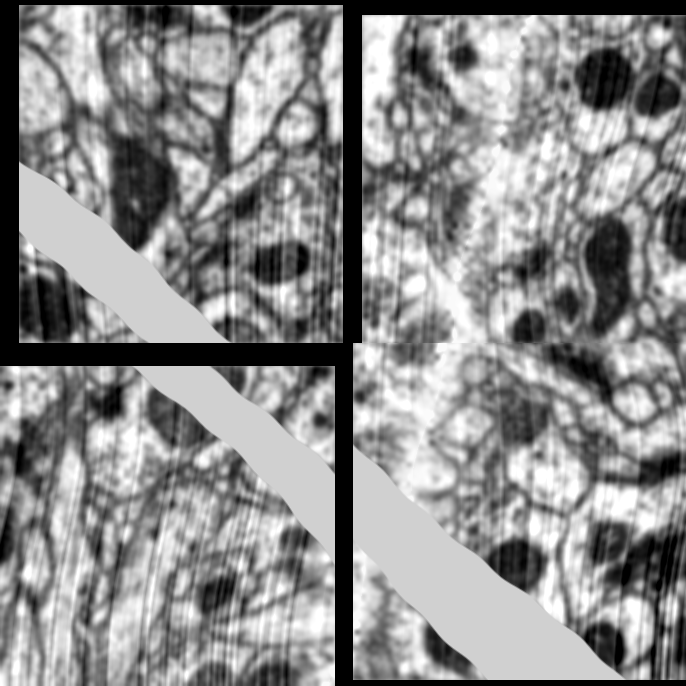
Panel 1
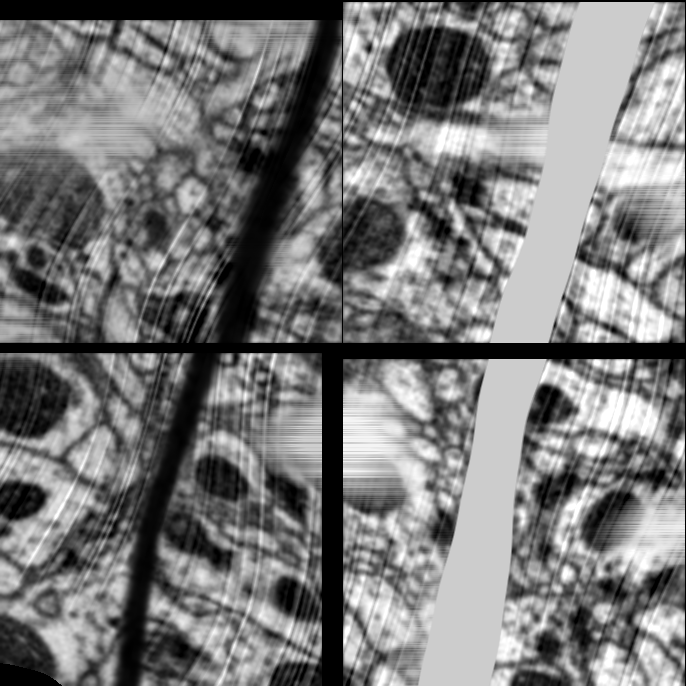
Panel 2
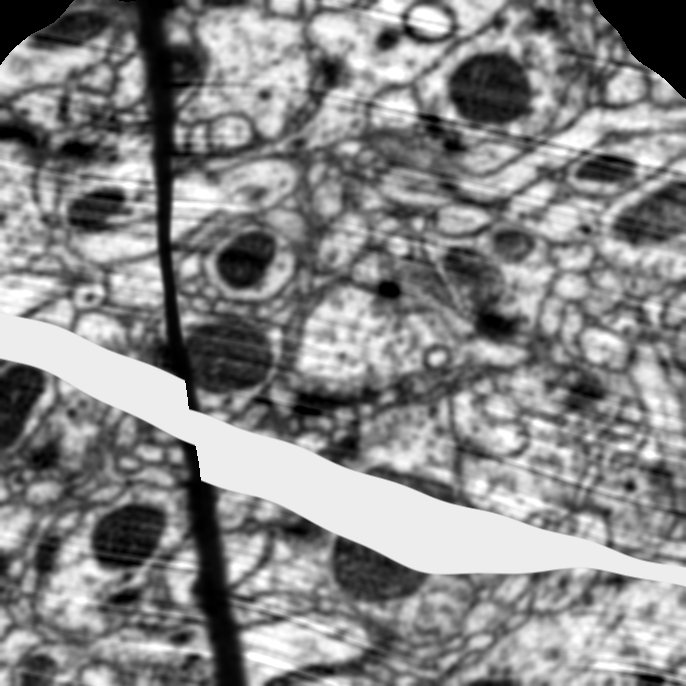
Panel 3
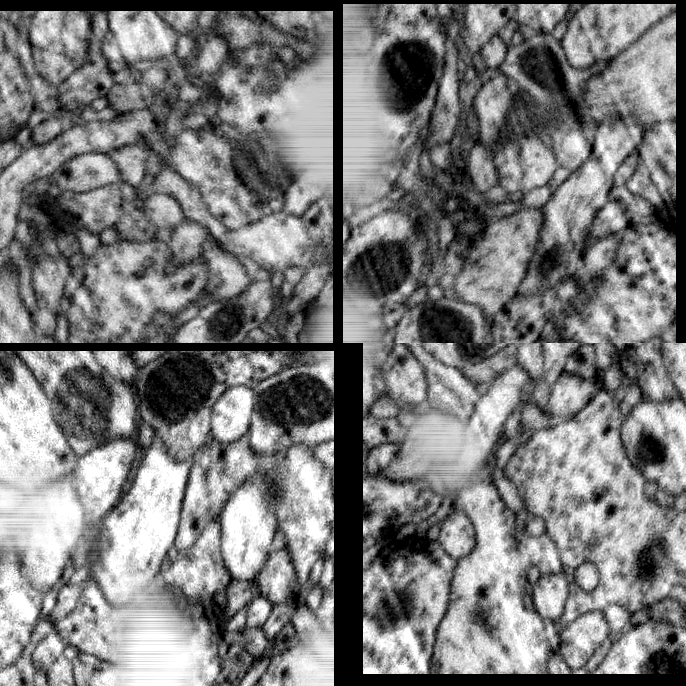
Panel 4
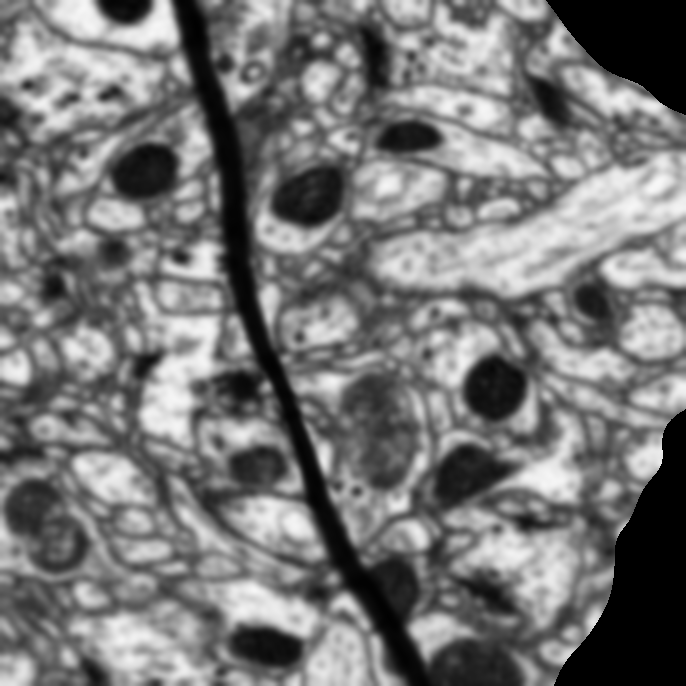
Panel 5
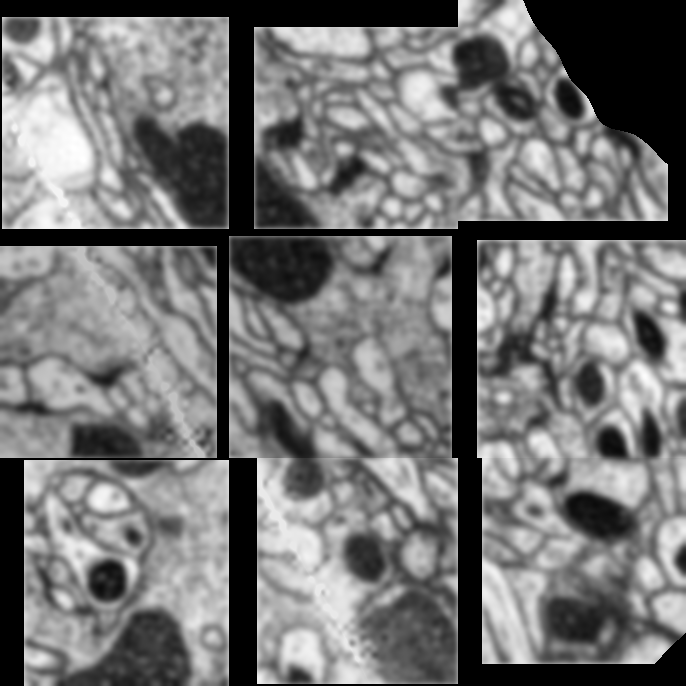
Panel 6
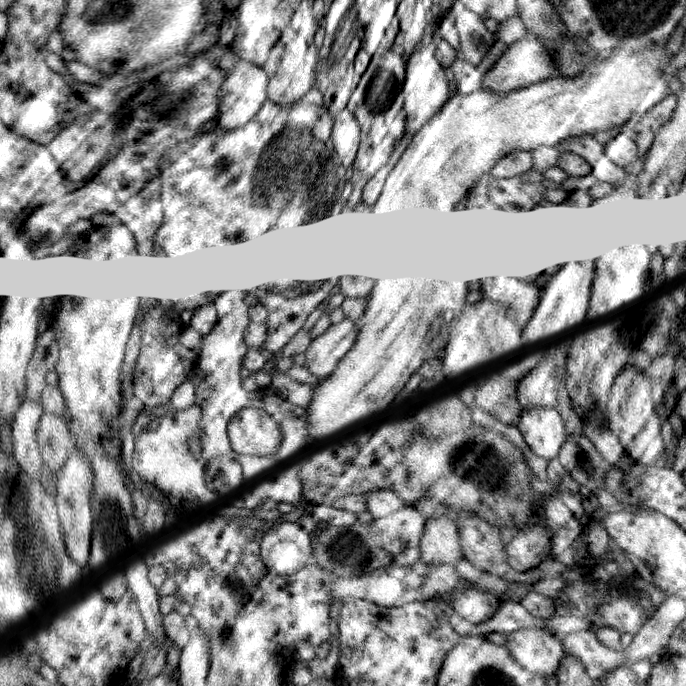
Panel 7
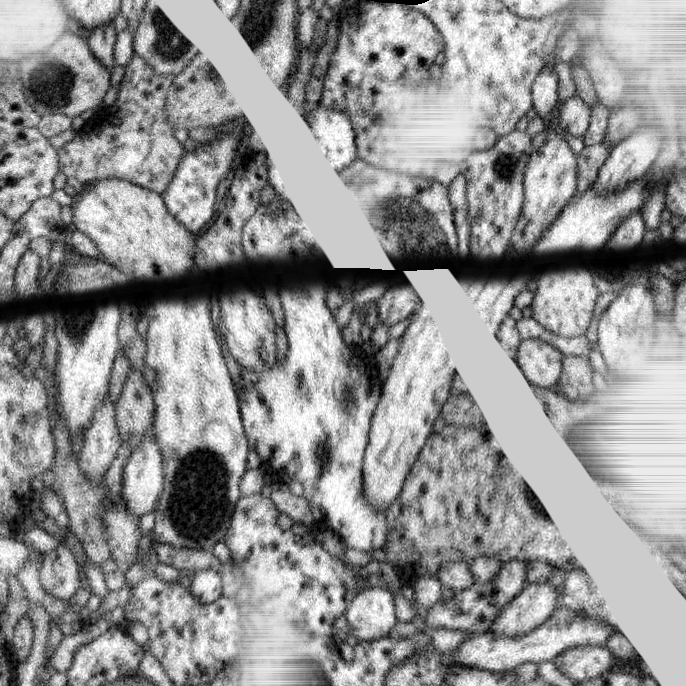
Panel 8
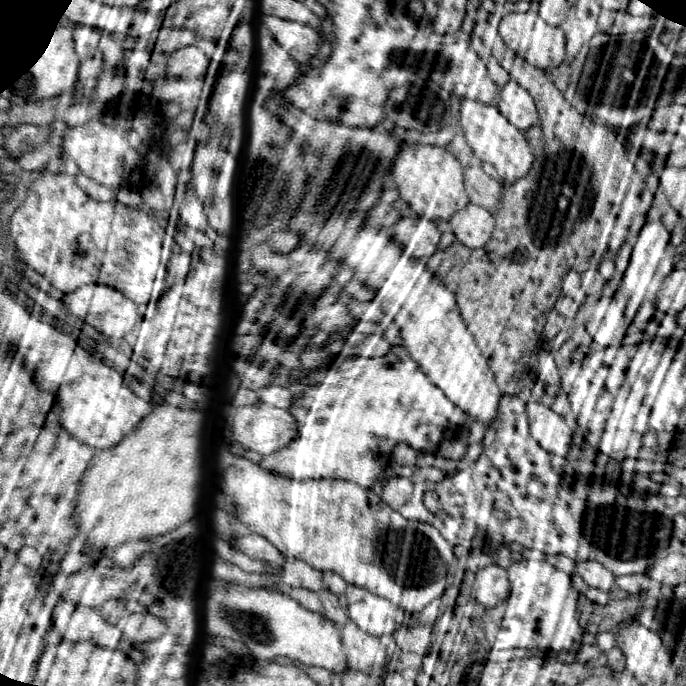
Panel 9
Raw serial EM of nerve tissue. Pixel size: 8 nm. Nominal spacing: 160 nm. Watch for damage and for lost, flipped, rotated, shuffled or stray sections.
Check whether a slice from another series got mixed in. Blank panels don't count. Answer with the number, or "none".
6

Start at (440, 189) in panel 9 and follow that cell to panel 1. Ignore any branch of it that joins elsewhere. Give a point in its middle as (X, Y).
(617, 179)

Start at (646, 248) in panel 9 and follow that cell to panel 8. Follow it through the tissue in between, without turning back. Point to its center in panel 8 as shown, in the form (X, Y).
(486, 651)

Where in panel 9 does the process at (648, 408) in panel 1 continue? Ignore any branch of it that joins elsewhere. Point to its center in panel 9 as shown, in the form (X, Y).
(516, 103)

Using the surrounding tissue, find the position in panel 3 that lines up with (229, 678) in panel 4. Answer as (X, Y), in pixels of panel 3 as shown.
(385, 414)

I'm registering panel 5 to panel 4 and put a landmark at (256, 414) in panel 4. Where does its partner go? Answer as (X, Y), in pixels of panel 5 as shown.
(413, 509)

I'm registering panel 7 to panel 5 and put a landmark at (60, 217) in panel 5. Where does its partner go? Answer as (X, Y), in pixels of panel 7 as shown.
(267, 579)

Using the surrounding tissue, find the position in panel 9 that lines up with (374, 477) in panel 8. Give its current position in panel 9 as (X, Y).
(445, 358)

